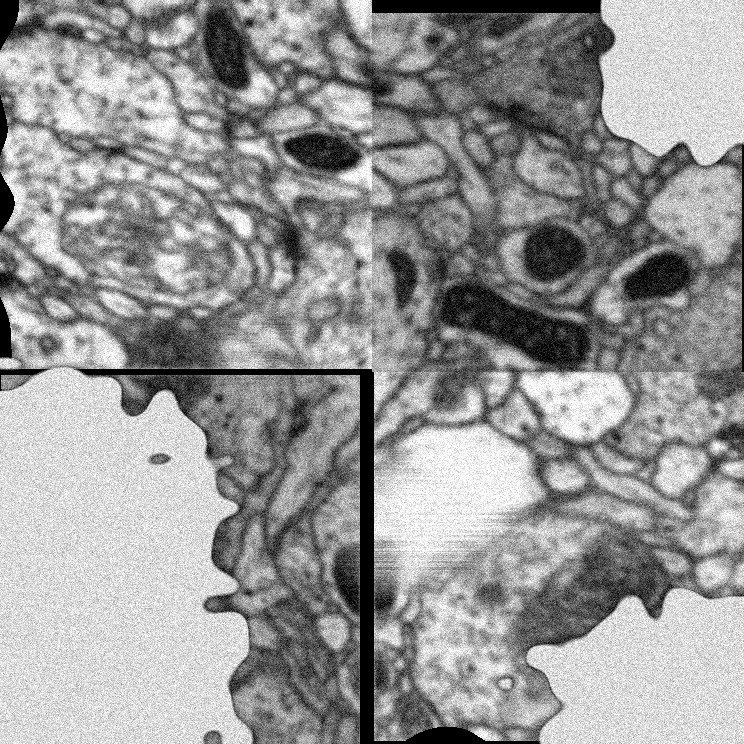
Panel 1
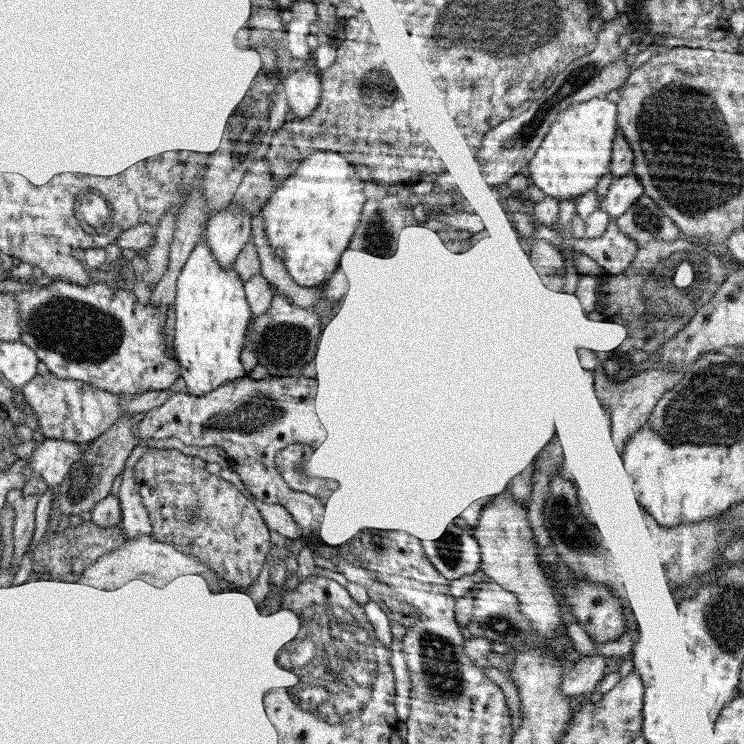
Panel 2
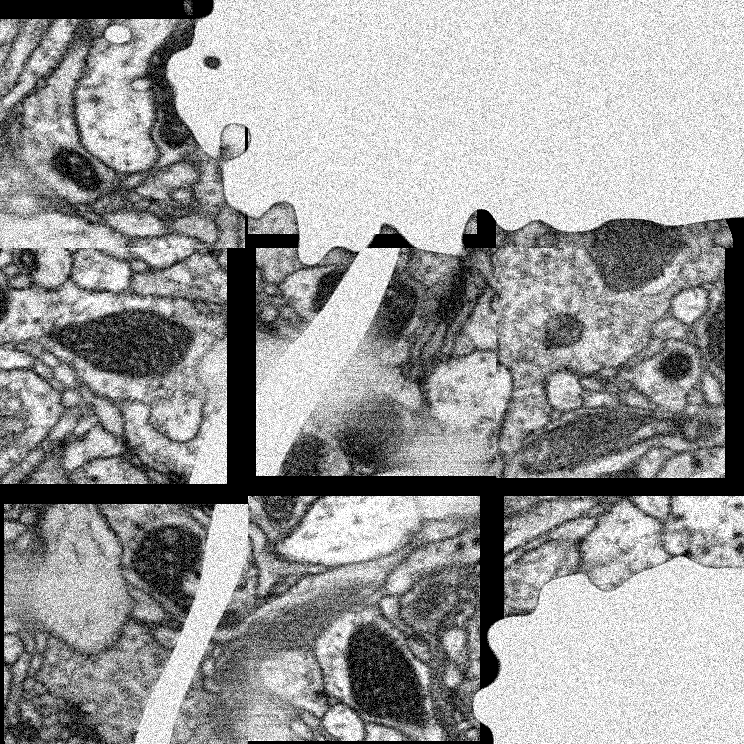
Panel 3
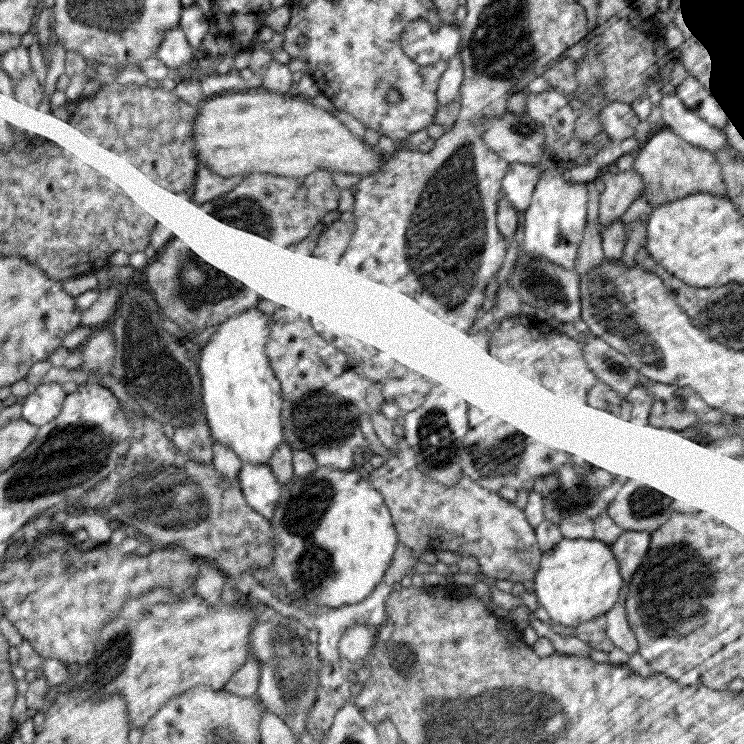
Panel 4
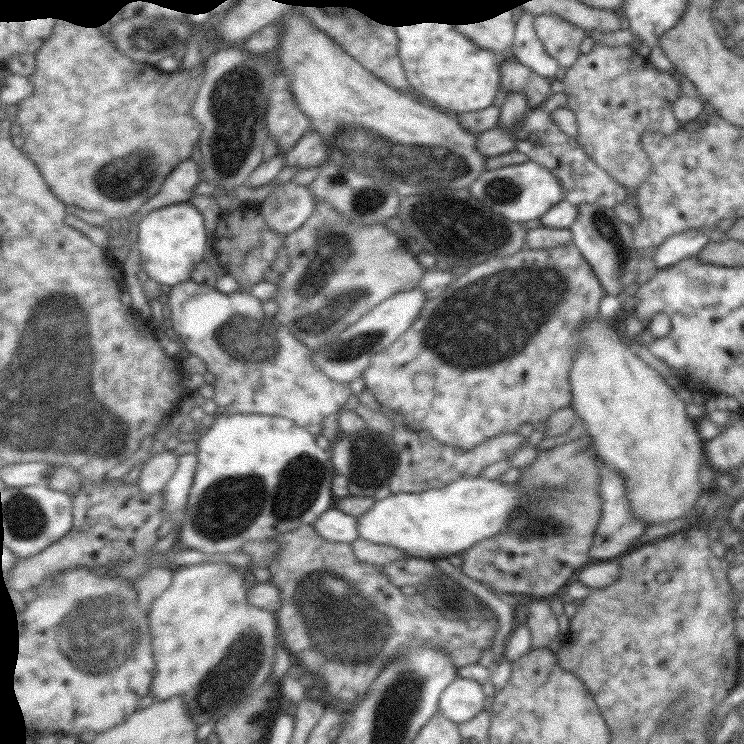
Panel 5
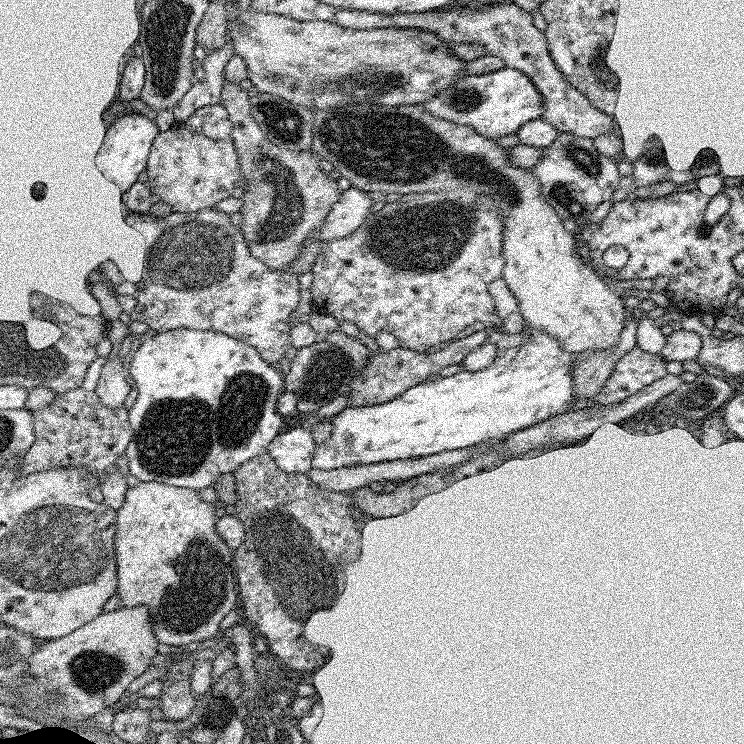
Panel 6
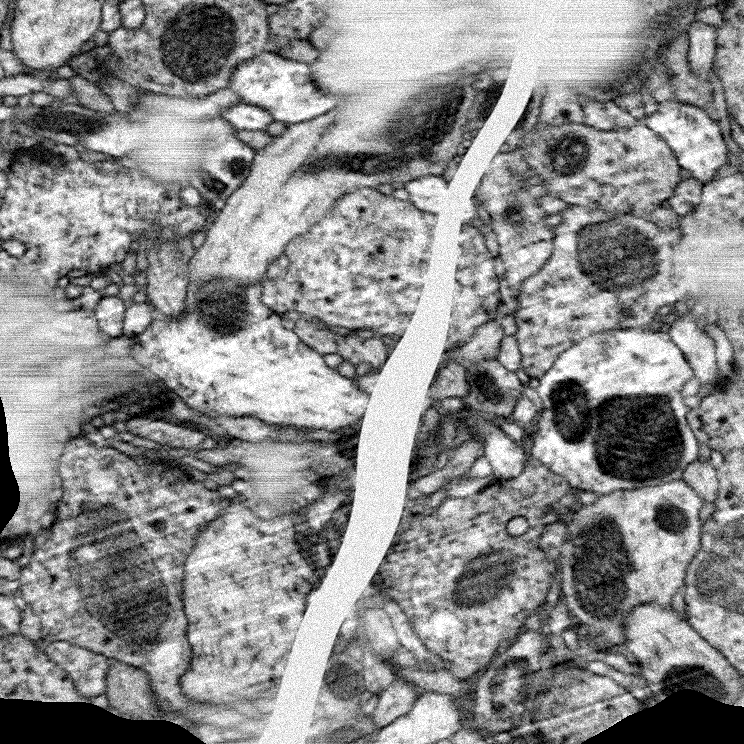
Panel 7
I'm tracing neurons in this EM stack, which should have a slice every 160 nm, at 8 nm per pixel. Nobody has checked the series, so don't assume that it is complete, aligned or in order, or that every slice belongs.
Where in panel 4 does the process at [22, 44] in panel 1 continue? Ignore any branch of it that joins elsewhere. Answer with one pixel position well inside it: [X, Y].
[428, 238]

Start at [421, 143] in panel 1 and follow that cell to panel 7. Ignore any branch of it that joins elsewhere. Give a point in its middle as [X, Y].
[282, 87]

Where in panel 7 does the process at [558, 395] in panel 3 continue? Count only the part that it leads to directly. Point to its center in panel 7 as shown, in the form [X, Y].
[696, 346]

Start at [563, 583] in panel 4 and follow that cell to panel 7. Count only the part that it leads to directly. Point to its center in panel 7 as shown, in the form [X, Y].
[695, 141]

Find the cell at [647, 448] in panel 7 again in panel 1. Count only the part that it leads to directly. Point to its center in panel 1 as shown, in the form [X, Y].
[577, 399]

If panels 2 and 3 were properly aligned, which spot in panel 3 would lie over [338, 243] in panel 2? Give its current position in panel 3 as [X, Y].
[462, 375]

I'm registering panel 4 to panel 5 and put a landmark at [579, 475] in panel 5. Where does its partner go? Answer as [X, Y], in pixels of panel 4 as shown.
[285, 192]

